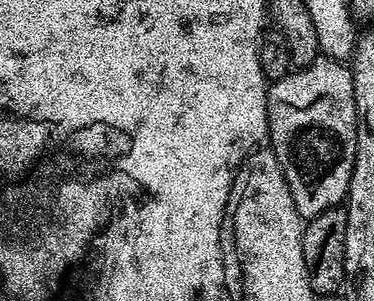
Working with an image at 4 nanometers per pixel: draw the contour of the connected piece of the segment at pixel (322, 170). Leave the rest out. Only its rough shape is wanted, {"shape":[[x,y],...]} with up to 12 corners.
{"shape":[[319,55],[268,85],[271,147],[302,218],[355,166],[355,90]]}

